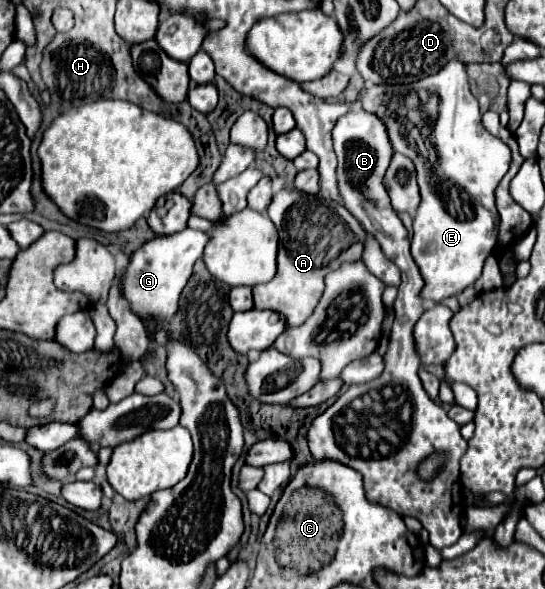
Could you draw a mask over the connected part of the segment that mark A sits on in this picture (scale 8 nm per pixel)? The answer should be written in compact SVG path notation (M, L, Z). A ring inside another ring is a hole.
M283 189L273 197L267 215L279 229L279 255L277 255L277 275L263 285L253 287L255 309L273 309L287 317L287 327L295 327L309 319L323 295L325 275L339 269L343 263L361 261L363 245L367 241L367 231L363 225L339 203L339 207L327 209L325 203L319 209L317 197L309 197L297 189Z

